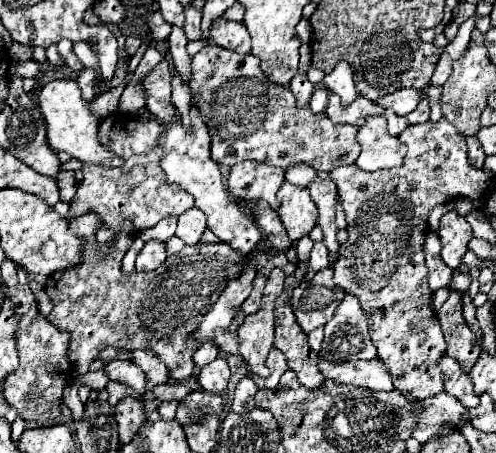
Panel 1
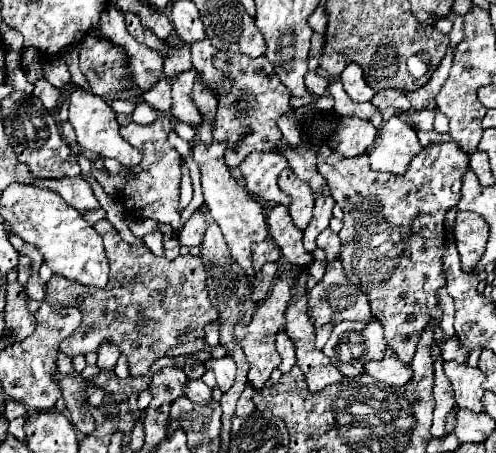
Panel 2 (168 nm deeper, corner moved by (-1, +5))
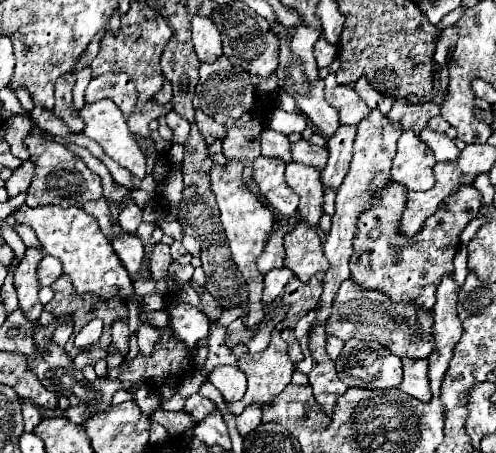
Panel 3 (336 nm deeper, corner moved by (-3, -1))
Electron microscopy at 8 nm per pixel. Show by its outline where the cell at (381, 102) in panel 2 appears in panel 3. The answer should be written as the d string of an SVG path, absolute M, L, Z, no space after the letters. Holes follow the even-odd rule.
M373 110L361 124L355 136L355 144L353 144L353 160L351 160L351 170L347 174L347 178L343 180L337 198L335 198L335 214L333 214L333 226L331 232L323 244L323 252L325 258L329 260L329 270L323 278L323 294L321 294L321 310L317 312L317 320L315 322L325 322L331 312L331 302L339 290L339 284L343 280L347 280L349 274L349 258L351 258L351 238L355 236L355 222L357 216L369 206L371 196L375 186L383 186L383 182L391 180L389 176L389 168L391 168L391 160L395 156L395 148L397 148L397 140L401 136L401 126L399 122L389 120L385 114L379 114L379 110Z

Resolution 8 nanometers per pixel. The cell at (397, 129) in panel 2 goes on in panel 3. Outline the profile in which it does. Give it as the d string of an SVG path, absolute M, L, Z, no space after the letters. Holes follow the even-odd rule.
M403 132L397 142L391 178L403 182L409 190L431 190L435 184L433 166L435 156L431 148L415 132Z

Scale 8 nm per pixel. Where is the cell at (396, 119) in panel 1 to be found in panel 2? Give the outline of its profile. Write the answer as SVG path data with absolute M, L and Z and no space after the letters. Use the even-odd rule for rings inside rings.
M409 110L407 116L409 120L415 124L417 130L433 130L433 122L435 122L435 114L437 110L421 110L421 112L415 112L415 110Z

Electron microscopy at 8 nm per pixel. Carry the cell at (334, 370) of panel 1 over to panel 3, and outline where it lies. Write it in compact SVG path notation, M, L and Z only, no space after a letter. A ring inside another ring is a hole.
M403 358L401 362L403 362L403 382L399 384L399 390L419 398L421 402L427 402L431 398L427 380L427 362L421 358L419 360Z

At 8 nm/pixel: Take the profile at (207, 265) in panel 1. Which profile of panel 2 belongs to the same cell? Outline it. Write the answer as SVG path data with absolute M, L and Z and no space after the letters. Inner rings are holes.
M105 218L93 226L105 242L105 252L111 262L111 278L107 288L93 288L73 284L61 276L53 276L47 286L47 302L53 306L77 306L83 314L83 324L67 340L61 342L61 350L73 358L77 354L97 352L101 340L111 338L113 344L129 356L131 376L145 374L157 358L187 340L205 336L203 326L219 318L217 308L209 302L205 266L201 256L177 256L175 260L155 258L149 248L127 244L113 224ZM93 326L93 332L85 334L85 328Z

